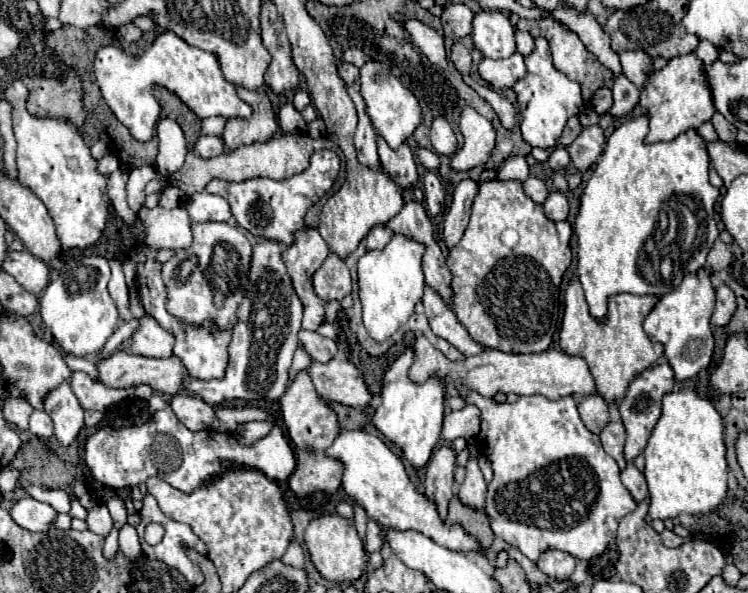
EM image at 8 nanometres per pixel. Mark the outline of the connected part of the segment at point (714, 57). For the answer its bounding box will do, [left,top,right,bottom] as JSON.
[695,40,719,64]

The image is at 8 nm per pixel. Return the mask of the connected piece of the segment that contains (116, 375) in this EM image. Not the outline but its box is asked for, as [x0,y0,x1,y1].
[97,352,193,396]

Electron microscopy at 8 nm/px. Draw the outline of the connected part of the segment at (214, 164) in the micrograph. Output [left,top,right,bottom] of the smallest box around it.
[169,132,313,194]

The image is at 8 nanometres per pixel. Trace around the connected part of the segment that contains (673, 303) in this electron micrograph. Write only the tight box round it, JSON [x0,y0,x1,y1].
[643,268,715,380]

